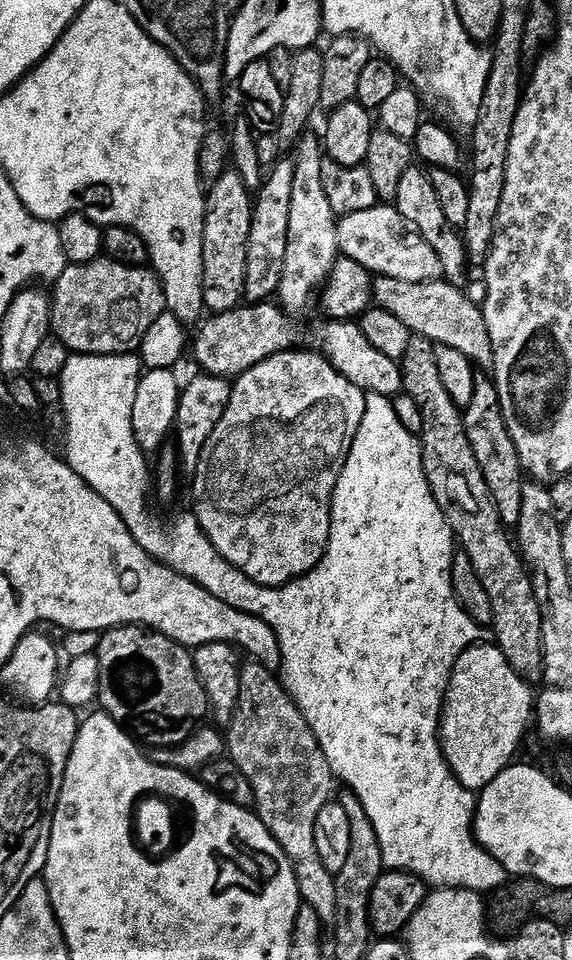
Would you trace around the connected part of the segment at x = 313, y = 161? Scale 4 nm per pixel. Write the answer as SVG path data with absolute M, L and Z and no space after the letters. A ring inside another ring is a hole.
M308 134L295 145L295 152L296 169L294 170L294 188L290 198L287 257L284 259L284 273L280 278L278 291L279 307L293 318L299 317L299 312L306 311L311 300L313 303L314 293L323 285L328 271L338 259L334 214L330 210L330 204L326 202L325 195L321 192L321 145L317 137L315 140ZM312 291L314 291L313 296Z

